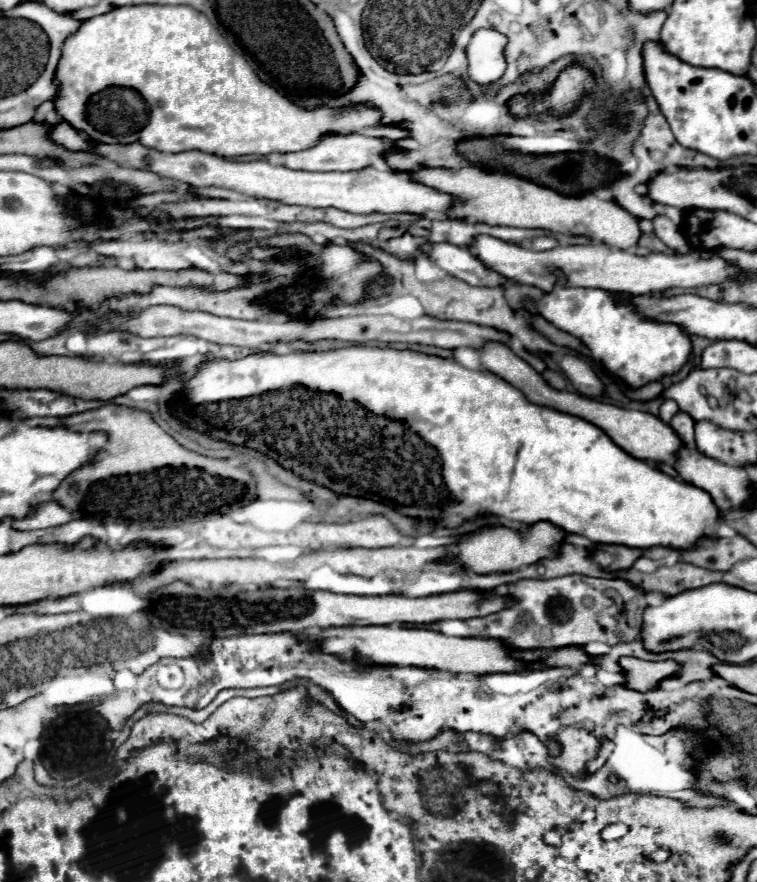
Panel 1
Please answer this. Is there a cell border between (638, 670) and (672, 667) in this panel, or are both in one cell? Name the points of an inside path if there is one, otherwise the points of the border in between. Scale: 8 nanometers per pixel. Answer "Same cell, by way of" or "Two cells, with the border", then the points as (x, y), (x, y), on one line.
Same cell, by way of (655, 671)

